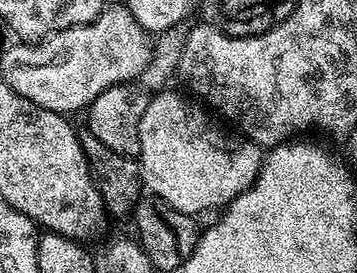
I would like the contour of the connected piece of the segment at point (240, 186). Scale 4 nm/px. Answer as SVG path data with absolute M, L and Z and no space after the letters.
M171 90L152 94L147 100L145 117L141 117L137 159L146 190L170 210L188 217L194 217L198 211L211 211L214 207L226 208L259 178L264 148L246 137L234 139L226 135L198 102Z

